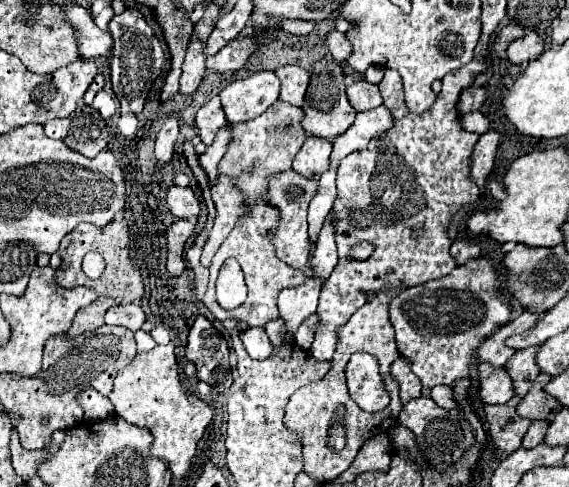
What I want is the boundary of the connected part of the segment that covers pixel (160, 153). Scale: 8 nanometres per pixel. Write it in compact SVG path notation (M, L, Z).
M169 118L163 124L163 128L159 130L157 140L155 140L155 156L157 156L157 160L161 160L161 164L169 164L173 160L177 136L179 136L177 118Z

